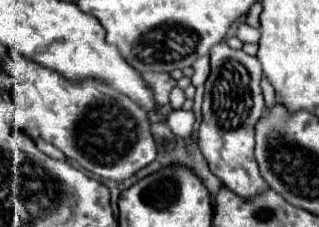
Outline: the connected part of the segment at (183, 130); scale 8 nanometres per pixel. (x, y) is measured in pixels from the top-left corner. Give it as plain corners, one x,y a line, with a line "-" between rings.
178,109
174,113
168,115
168,125
170,129
184,139
184,145
186,149
190,147
190,141
192,141
192,133
194,133
194,123
196,123
196,117
192,111
184,111
184,109

